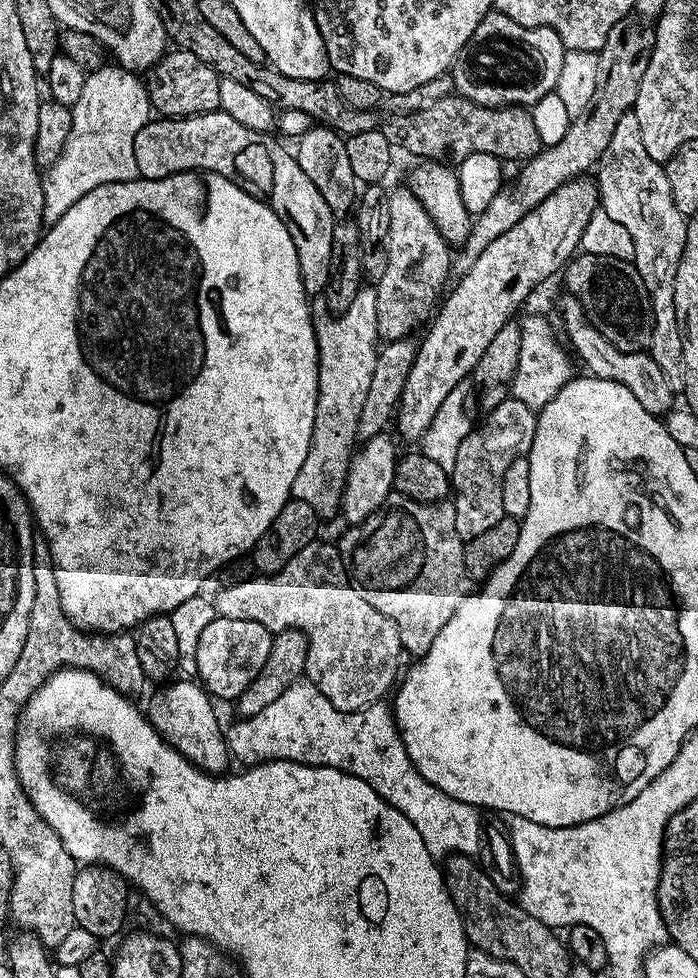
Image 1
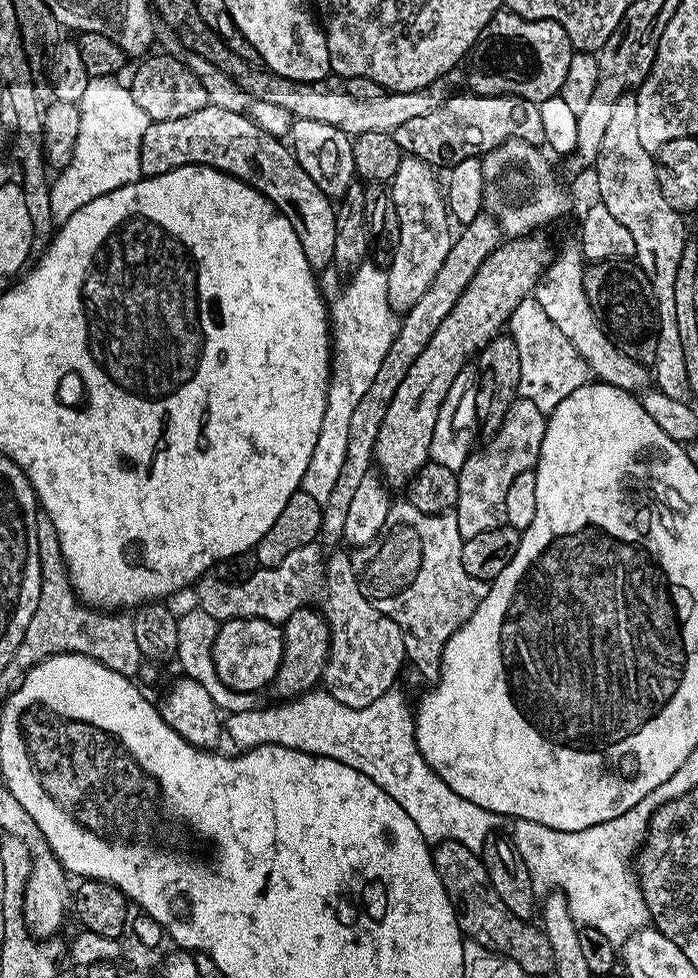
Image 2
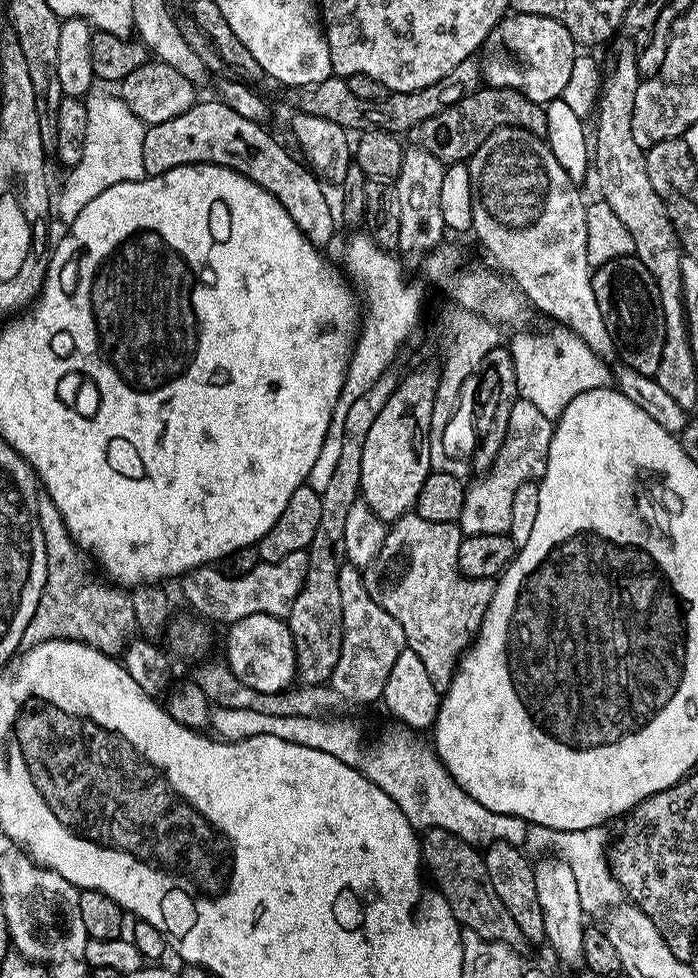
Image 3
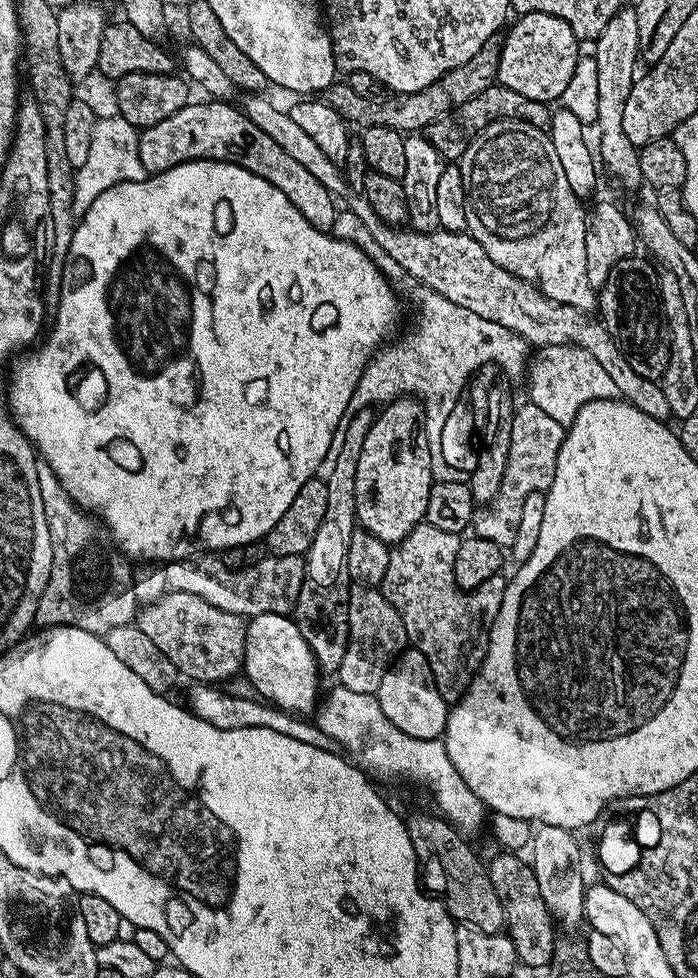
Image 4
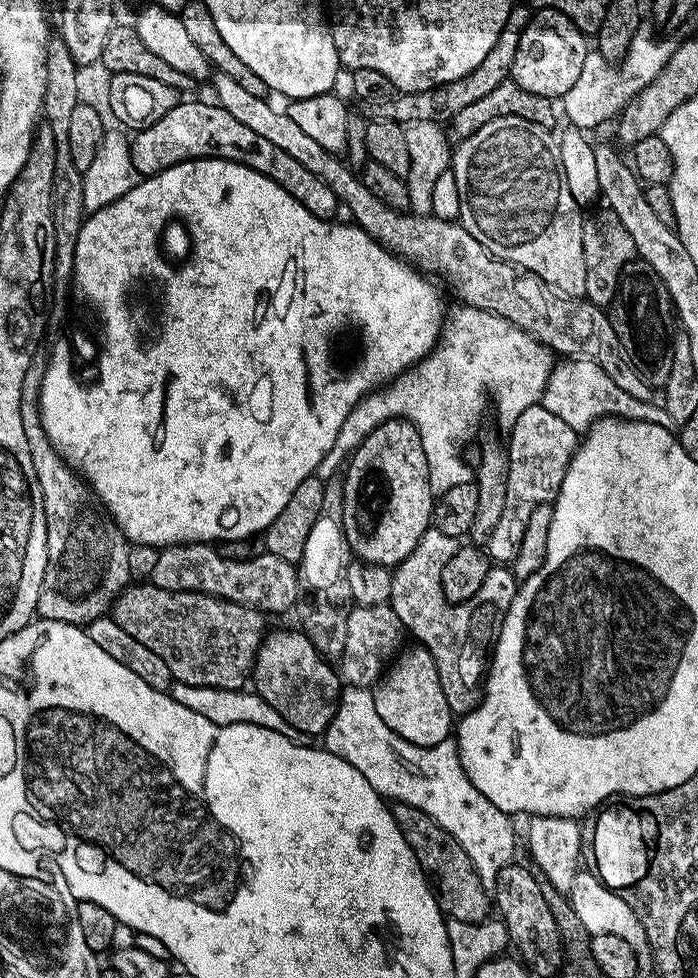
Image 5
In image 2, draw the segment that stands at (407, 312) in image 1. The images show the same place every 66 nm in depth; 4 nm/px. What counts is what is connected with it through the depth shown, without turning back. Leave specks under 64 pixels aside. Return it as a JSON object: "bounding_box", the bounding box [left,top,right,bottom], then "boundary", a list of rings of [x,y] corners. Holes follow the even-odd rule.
{"bounding_box":[387,155,454,312],"boundary":[[[405,155],[400,161],[398,170],[390,182],[392,201],[398,214],[398,242],[393,250],[390,263],[387,265],[388,301],[393,312],[408,312],[430,290],[430,282],[438,278],[446,254],[454,239],[454,228],[450,223],[449,207],[446,203],[442,184],[436,181],[437,173],[432,165],[417,156]]]}

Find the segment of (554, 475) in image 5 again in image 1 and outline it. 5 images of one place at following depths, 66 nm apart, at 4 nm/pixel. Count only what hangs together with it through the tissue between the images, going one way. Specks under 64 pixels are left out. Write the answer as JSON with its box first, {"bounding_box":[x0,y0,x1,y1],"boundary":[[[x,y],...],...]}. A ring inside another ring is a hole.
{"bounding_box":[450,398,538,542],"boundary":[[[513,398],[499,402],[483,417],[484,425],[473,427],[472,433],[458,446],[454,470],[450,474],[454,493],[454,526],[461,540],[467,542],[490,530],[494,522],[505,516],[502,510],[502,477],[510,462],[527,457],[536,433],[538,412]]]}

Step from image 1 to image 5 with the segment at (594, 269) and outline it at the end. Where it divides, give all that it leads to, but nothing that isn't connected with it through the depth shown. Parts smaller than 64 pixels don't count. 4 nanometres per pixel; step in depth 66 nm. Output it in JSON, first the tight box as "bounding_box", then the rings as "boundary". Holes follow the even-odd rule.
{"bounding_box":[610,258,678,389],"boundary":[[[634,258],[622,270],[610,305],[610,315],[614,334],[618,334],[618,342],[632,359],[641,378],[653,389],[663,389],[666,378],[670,378],[670,362],[674,362],[678,320],[662,278],[654,274],[645,260]]]}

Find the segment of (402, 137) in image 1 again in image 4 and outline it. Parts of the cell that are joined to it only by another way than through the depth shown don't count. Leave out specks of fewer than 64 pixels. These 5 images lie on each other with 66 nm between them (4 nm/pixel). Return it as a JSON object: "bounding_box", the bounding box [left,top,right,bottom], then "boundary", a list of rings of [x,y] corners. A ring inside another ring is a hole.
{"bounding_box":[426,82,552,161],"boundary":[[[499,82],[492,84],[478,98],[470,98],[470,102],[462,102],[450,114],[438,118],[426,129],[428,141],[445,161],[459,161],[460,155],[470,146],[470,142],[487,124],[495,120],[525,120],[530,126],[538,126],[545,130],[552,126],[552,112],[549,105],[538,102],[534,98],[526,98],[526,94],[518,94],[518,90],[510,90]]]}

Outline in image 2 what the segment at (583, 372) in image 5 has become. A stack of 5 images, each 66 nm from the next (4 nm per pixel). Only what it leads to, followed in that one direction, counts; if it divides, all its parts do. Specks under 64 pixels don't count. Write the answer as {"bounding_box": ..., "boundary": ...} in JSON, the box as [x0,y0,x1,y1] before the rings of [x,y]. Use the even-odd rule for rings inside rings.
{"bounding_box":[513,296,592,413],"boundary":[[[534,296],[523,299],[513,312],[518,322],[517,339],[524,342],[521,347],[521,372],[518,396],[532,401],[538,410],[550,413],[557,408],[563,398],[572,394],[578,387],[589,383],[592,375],[589,364],[570,343],[570,338],[547,317],[546,310]],[[524,340],[530,340],[527,343]]]}

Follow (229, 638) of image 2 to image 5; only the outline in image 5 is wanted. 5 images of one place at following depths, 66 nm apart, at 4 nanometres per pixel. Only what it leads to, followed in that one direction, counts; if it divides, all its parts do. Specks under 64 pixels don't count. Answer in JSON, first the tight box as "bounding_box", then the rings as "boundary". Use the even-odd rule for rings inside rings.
{"bounding_box":[254,631,344,737],"boundary":[[[303,631],[296,632],[272,632],[265,635],[263,642],[260,643],[260,649],[256,655],[256,666],[254,669],[254,691],[256,695],[262,697],[278,714],[297,733],[306,732],[316,737],[323,735],[329,723],[333,720],[337,712],[337,706],[340,700],[340,694],[344,689],[344,682],[341,675],[330,666],[332,665],[310,640],[304,635]]]}

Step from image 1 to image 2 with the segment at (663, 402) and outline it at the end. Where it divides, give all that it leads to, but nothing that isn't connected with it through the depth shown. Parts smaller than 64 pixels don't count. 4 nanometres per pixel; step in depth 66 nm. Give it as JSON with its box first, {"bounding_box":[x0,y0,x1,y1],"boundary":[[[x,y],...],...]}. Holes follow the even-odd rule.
{"bounding_box":[534,247,650,394],"boundary":[[[579,247],[564,248],[561,252],[559,249],[558,255],[536,284],[534,297],[542,304],[543,310],[546,310],[547,317],[554,322],[554,325],[570,338],[571,345],[589,364],[591,375],[597,381],[610,386],[618,386],[633,394],[643,393],[650,384],[649,365],[639,364],[634,358],[622,354],[622,350],[618,350],[615,342],[608,337],[604,325],[601,324],[596,317],[595,310],[590,306],[590,298],[586,298],[585,267],[586,261]]]}

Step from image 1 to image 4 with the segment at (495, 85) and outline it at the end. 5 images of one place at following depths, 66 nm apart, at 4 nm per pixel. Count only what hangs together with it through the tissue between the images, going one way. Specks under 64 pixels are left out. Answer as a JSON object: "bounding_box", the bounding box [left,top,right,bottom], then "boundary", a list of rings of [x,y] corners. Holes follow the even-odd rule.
{"bounding_box":[496,12,582,105],"boundary":[[[525,12],[519,19],[512,29],[509,27],[503,33],[496,79],[502,86],[526,94],[526,98],[551,105],[552,100],[559,101],[563,97],[574,75],[582,55],[581,41],[577,40],[567,22],[554,14]]]}

